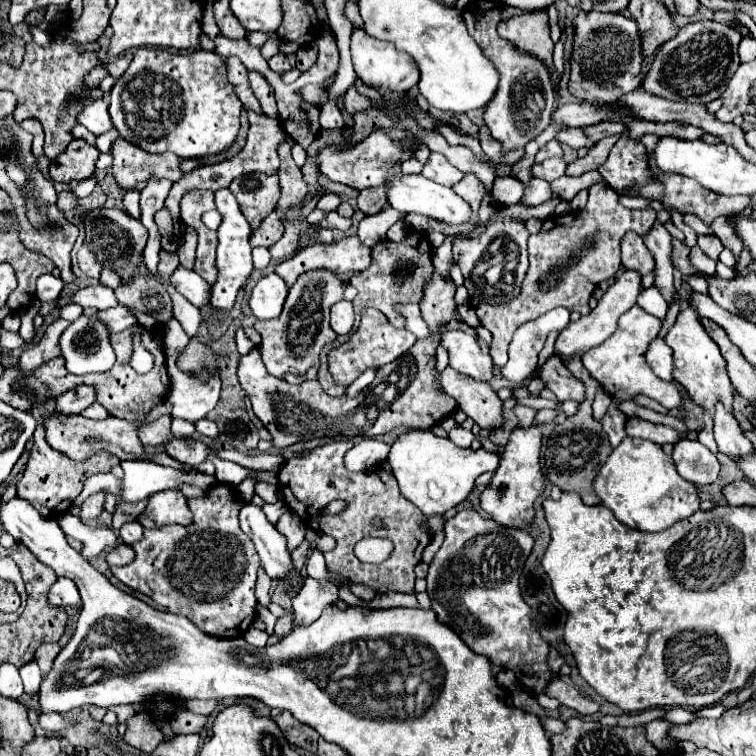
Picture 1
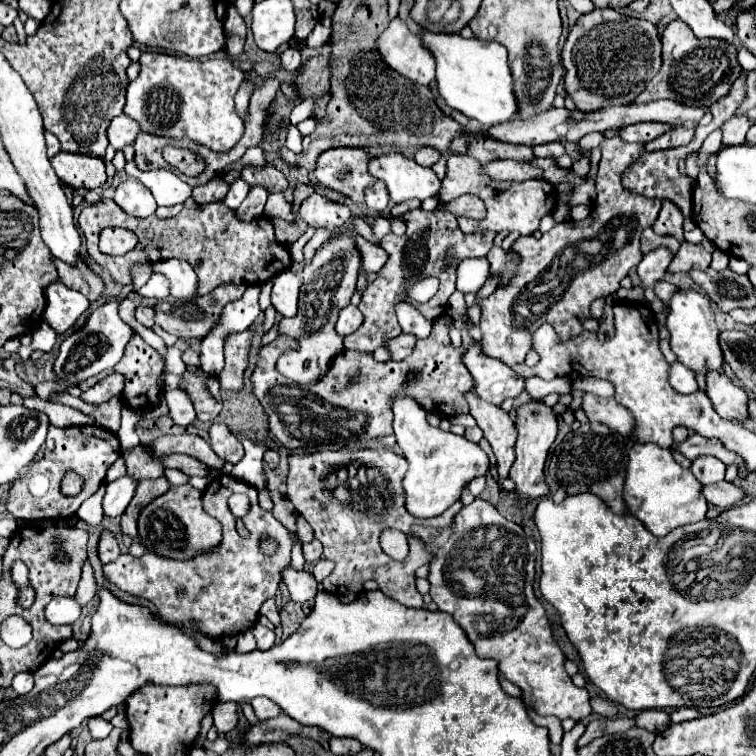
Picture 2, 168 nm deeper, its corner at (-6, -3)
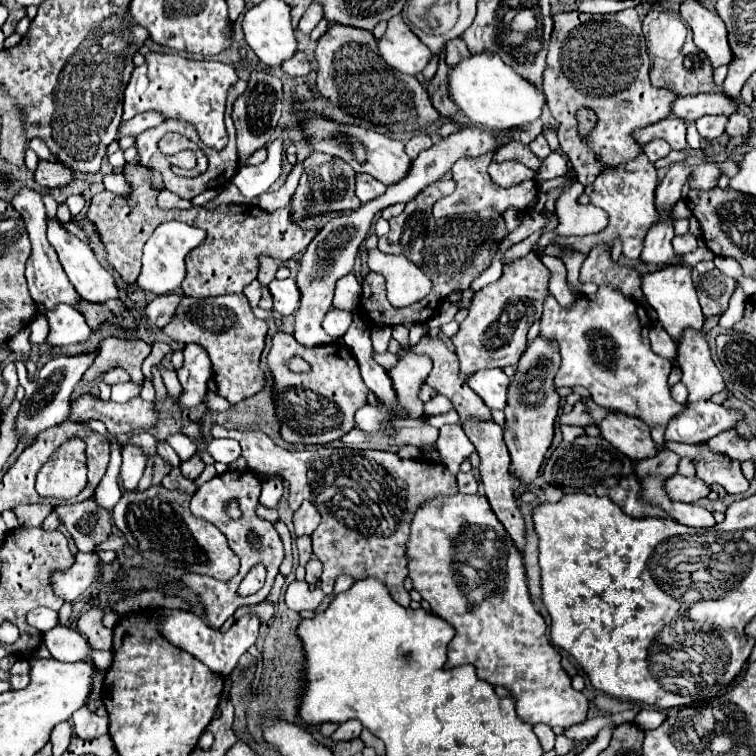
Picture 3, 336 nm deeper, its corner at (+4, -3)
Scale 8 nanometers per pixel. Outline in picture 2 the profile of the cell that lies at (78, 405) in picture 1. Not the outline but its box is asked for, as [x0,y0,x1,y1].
[82,374,124,404]

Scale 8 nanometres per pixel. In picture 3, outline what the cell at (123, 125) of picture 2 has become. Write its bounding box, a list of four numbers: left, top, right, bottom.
[116,112,164,140]

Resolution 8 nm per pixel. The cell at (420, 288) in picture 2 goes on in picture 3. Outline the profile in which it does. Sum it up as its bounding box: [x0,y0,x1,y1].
[366,250,432,308]

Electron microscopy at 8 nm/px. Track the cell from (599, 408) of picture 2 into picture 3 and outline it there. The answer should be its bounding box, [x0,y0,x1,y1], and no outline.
[598,412,656,460]

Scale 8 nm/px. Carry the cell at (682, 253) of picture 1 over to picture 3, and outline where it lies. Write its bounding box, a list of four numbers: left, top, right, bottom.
[696,268,736,318]

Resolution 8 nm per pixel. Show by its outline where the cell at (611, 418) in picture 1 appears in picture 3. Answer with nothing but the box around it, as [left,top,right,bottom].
[540,286,688,430]

